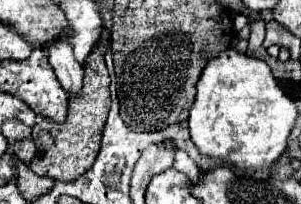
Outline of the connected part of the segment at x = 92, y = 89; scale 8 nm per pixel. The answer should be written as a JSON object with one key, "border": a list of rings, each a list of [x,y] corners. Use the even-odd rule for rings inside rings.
{"border":[[[108,32],[100,36],[100,42],[96,42],[92,54],[88,54],[84,62],[84,84],[82,84],[82,94],[70,96],[70,110],[64,122],[54,122],[54,120],[40,120],[36,124],[36,132],[40,128],[50,130],[52,136],[56,138],[56,146],[50,150],[44,150],[40,144],[36,148],[36,156],[30,162],[30,168],[38,176],[50,176],[54,180],[76,180],[78,176],[84,174],[94,164],[94,158],[100,148],[100,138],[102,138],[102,128],[106,124],[106,116],[110,110],[110,76],[106,70],[104,54],[110,48],[110,38]]]}

